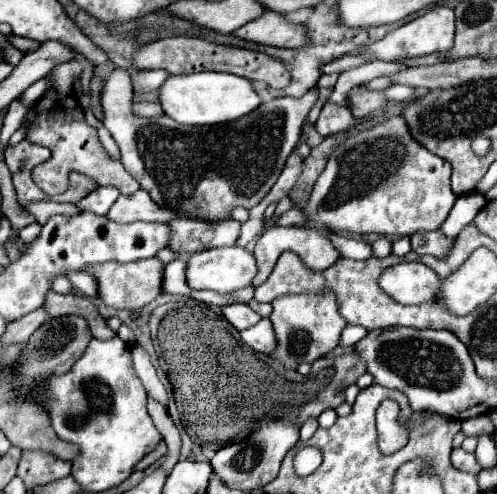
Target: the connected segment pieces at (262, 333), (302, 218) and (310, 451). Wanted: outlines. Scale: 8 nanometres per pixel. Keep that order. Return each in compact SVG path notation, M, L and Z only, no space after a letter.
M262 319L260 323L256 323L254 327L248 327L244 329L242 333L242 341L252 347L254 351L258 353L268 353L272 355L274 353L274 347L276 347L276 339L274 339L274 329L272 329L272 323L270 319Z
M293 207L289 211L287 211L282 216L278 217L274 220L274 225L277 226L290 226L290 225L304 225L306 221L306 216L302 211L297 208Z
M304 447L294 457L294 469L296 469L298 475L312 473L318 467L318 463L322 463L322 455L314 447Z

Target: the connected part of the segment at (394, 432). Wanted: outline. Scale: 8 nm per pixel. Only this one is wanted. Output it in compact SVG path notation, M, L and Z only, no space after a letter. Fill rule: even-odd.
M388 399L382 401L376 411L378 447L385 455L402 449L408 443L408 429L398 423L398 411L400 411L398 403Z

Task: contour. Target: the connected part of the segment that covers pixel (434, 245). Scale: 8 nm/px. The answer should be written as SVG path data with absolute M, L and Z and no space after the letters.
M418 231L418 235L410 237L412 251L418 255L434 255L444 257L454 245L452 239L446 239L440 231Z

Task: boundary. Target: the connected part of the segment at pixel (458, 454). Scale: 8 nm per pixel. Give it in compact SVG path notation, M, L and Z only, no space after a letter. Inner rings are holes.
M454 449L452 451L452 465L460 471L470 471L470 473L480 473L480 463L476 461L474 453L466 453L464 449Z

